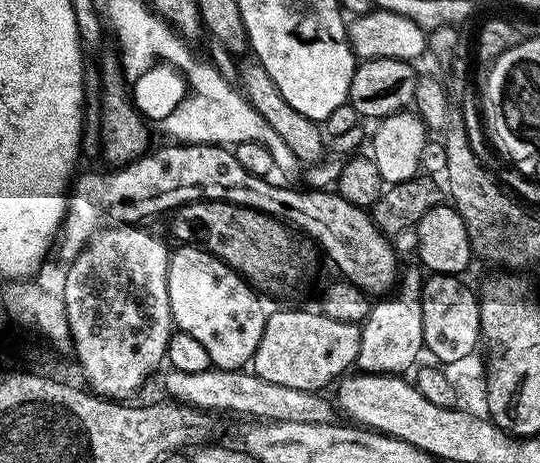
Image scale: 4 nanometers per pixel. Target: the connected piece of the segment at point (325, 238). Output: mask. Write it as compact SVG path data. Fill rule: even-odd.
M180 144L175 149L174 177L168 176L165 180L154 177L158 162L151 159L151 155L145 154L119 167L116 173L110 172L104 176L98 172L88 172L82 177L79 175L75 179L74 189L80 194L90 194L89 203L96 208L106 207L102 210L103 215L106 214L111 223L119 225L137 225L146 218L201 201L236 203L264 214L283 216L291 227L297 228L305 237L317 243L321 253L325 257L327 254L338 265L341 277L351 285L370 296L386 296L395 289L400 273L398 274L398 258L390 247L391 239L378 229L373 217L363 207L349 203L334 190L300 192L270 184L269 179L241 169L240 162L227 147Z

